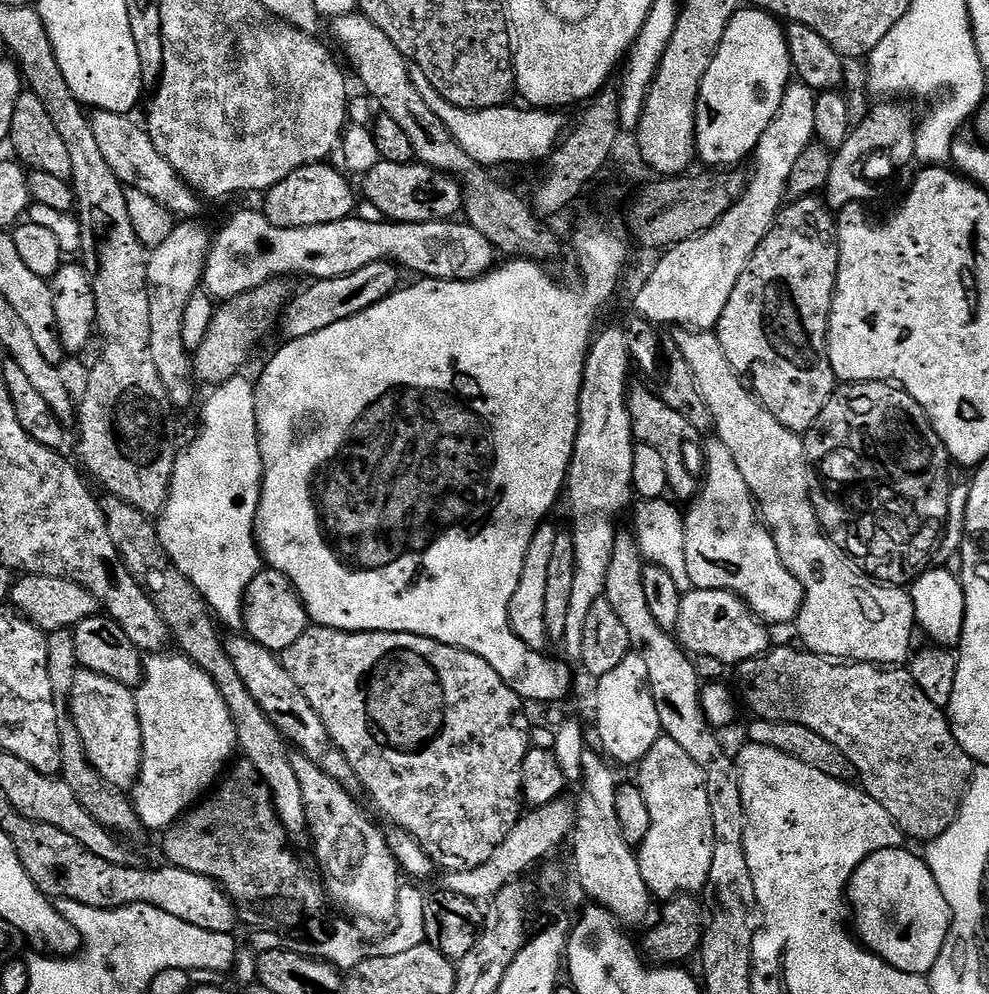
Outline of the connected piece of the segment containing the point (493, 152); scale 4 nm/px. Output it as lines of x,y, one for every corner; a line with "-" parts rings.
415,66
410,67
410,78
414,82
414,86
418,86
418,94
422,94
422,98
426,98
426,106
430,106
430,110
434,110
434,114
438,114
438,118
442,118
442,122
446,122
448,129
456,133
458,146
462,146
462,150
466,150
466,154
470,154
470,158
474,158
479,164
493,166
492,164
532,164
535,160
547,161
565,135
566,124
564,128
565,113
563,111
542,108
525,110
523,107
520,109
505,106
475,112
446,102
446,98
442,98
442,94
438,94
438,90
434,90
434,86
430,86
430,78
426,78
426,74
422,74
422,70
418,70

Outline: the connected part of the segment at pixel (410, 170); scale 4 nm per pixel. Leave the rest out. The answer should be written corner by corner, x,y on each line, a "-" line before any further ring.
381,160
369,172
363,173
362,180
365,198
388,222
425,224
435,220
452,220
461,215
464,206
460,182
455,176
448,176
419,162
399,164

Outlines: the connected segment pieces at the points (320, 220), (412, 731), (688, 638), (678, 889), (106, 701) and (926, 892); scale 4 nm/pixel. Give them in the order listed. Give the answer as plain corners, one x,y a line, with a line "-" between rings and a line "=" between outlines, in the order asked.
321,162
299,168
294,170
294,174
282,178
282,182
269,188
263,197
263,200
265,199
262,205
264,217
279,228
322,226
349,219
353,215
352,207
356,204
356,196
348,185
349,177
339,167
331,168
330,165
331,163
=
309,626
306,634
302,634
302,638
298,638
298,642
294,642
294,646
290,646
282,653
282,663
290,676
294,678
294,682
298,684
298,689
302,690
302,694
309,699
310,706
317,711
318,717
325,724
331,743
349,760
354,774
360,780
363,791
366,790
372,795
373,802
393,820
392,824
395,827
402,828
409,835
413,836
421,847
424,848
429,858
434,860
441,869
444,867
444,870
448,872
470,872
473,868
481,868
484,864
490,862
490,858
498,850
498,846
502,846
502,842
506,842
510,830
514,830
514,826
520,821
522,815
522,805
524,804
524,795
522,794
522,762
526,758
530,747
530,723
528,724
527,718
524,717
525,701
521,700
518,694
514,694
514,690
510,690
510,686
506,686
506,682
502,682
502,678
494,671
494,666
490,666
490,662
486,662
486,658
478,658
478,654
474,654
473,652
467,652
454,646
446,646
437,640
431,640
425,636
415,636
409,632
343,632
342,630
334,630
333,628
=
697,588
684,593
675,635
693,657
709,656
718,658
718,662
723,664
738,666
768,651
770,641
767,631
769,629
760,617
732,592
=
661,735
660,739
654,742
653,748
639,762
638,770
640,770
638,783
642,790
642,798
646,798
646,807
650,810
650,834
646,834
644,841
638,845
642,882
646,882
646,886
652,891
653,897
660,902
670,901
675,896
703,893
710,874
710,862
714,859
714,818
710,818
710,797
706,794
706,774
702,770
702,766
698,766
698,762
694,762
694,758
690,758
690,754
686,754
686,750
682,750
682,746
678,746
678,742
674,742
666,735
=
82,670
76,676
70,703
74,726
94,770
98,770
98,774
116,788
135,789
144,753
135,691
122,686
122,682
114,682
114,678
=
887,848
867,856
848,883
846,900
850,905
851,919
852,916
856,919
855,935
863,947
906,974
927,977
934,962
938,962
938,954
942,954
942,946
946,946
952,925
952,911
946,894
942,894
938,882
934,882
928,861
923,855
916,853
915,856
914,853
907,852
906,848

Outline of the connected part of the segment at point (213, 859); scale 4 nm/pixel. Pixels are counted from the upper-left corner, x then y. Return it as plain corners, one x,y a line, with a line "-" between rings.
237,759
227,775
219,781
218,787
189,808
163,836
164,856
168,859
165,861
173,868
202,874
220,885
235,904
239,919
243,923
245,920
246,923
253,924
253,929
281,934
301,932
304,936
321,935
319,932
324,928
324,919
328,916
328,904
330,905
326,889
315,875
312,877
308,873
307,866
292,853
292,848
288,845
288,831
282,826
276,808
272,805
270,790
249,760

